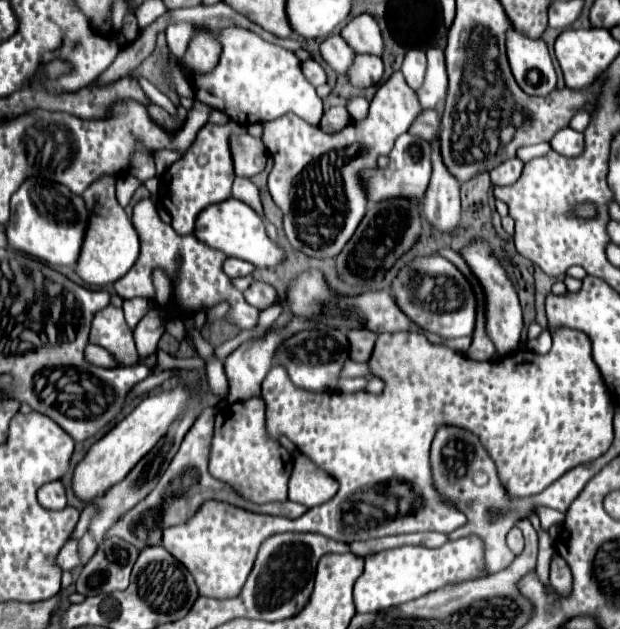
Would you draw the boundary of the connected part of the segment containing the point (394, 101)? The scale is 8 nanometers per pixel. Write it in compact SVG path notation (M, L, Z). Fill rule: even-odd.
M394 71L378 87L370 103L368 117L364 121L352 121L340 133L334 133L334 135L322 133L318 127L308 125L296 115L282 115L278 119L272 119L270 123L260 123L262 143L266 145L268 153L276 161L268 177L268 189L270 189L272 199L284 213L284 231L294 249L310 257L336 257L342 251L342 247L350 241L350 237L354 235L358 223L362 221L366 213L366 191L362 187L358 171L366 167L376 167L376 159L392 151L398 135L408 131L408 127L412 125L412 121L418 117L420 111L422 107L418 103L414 89L408 87L402 71Z

